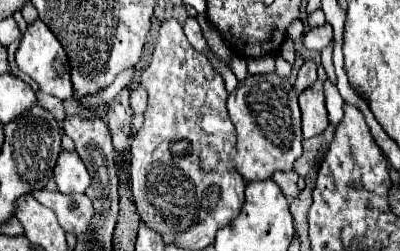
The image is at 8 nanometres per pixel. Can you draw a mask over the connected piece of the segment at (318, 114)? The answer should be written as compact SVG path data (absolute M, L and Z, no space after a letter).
M319 67L319 79L317 83L299 95L299 107L303 115L303 137L315 137L321 135L329 127L329 117L325 109L325 97L323 97L323 81L325 81L325 69Z

